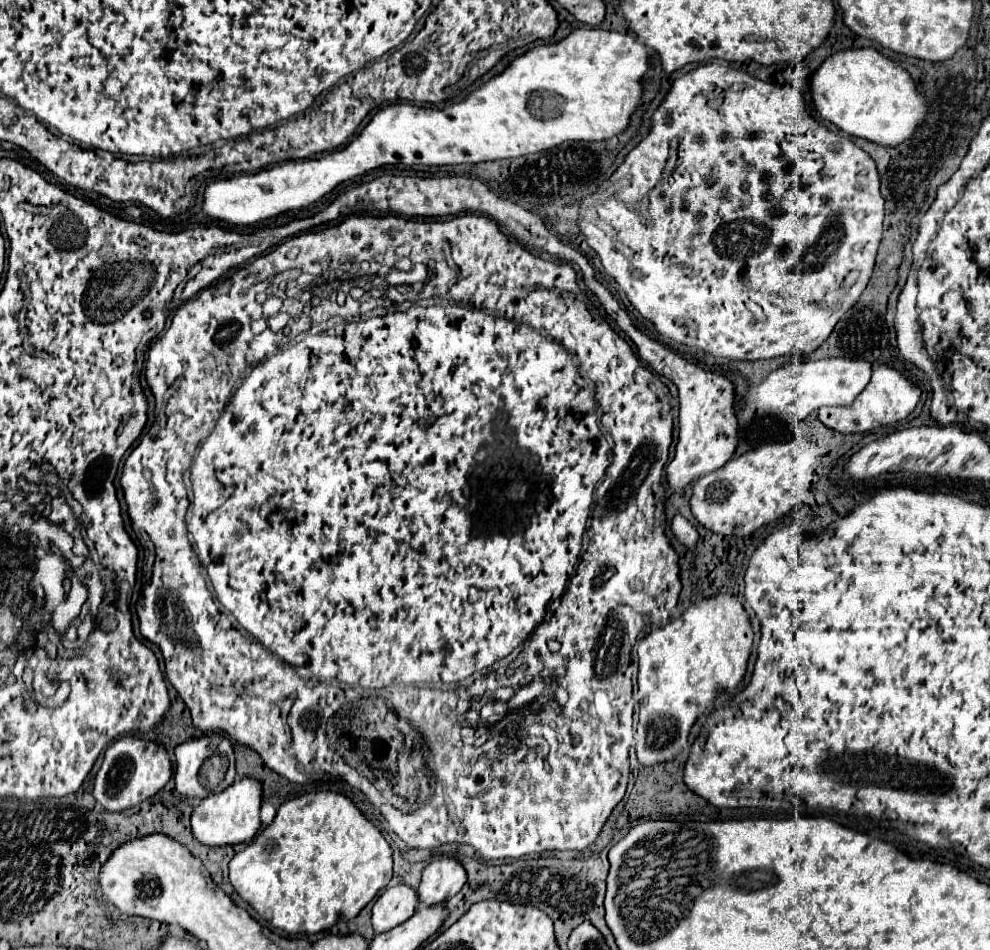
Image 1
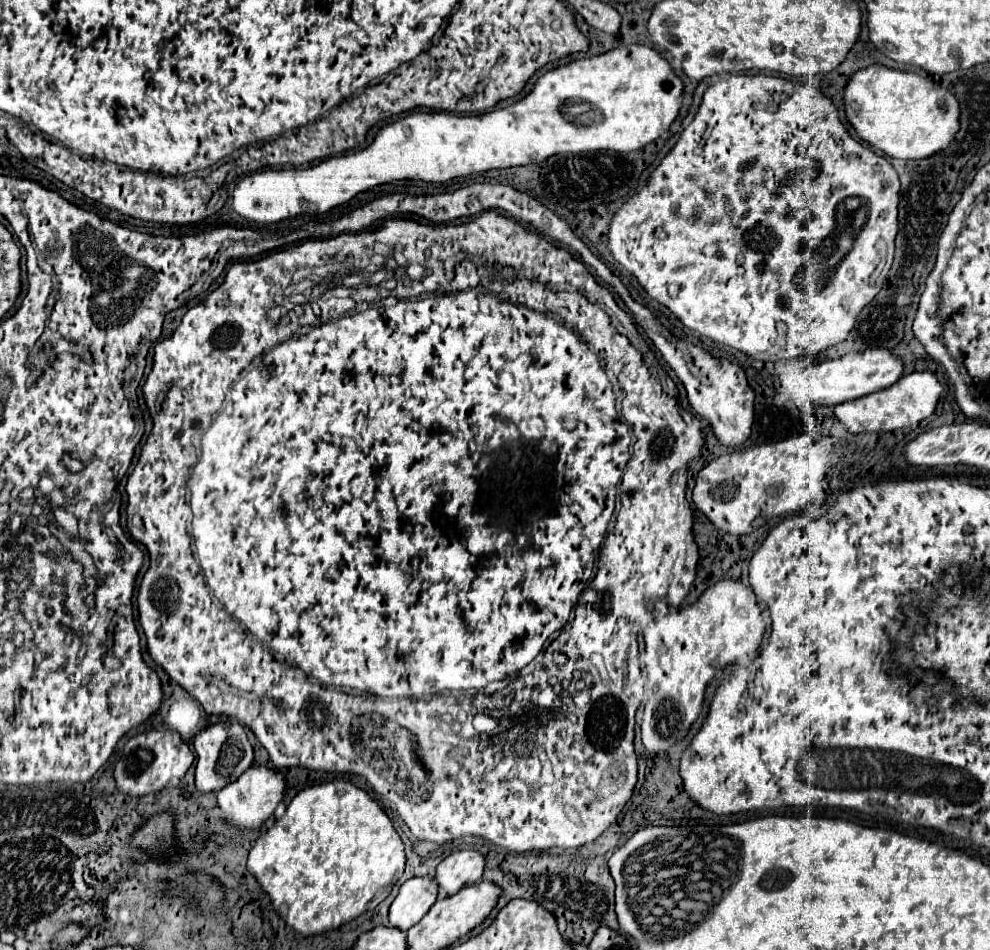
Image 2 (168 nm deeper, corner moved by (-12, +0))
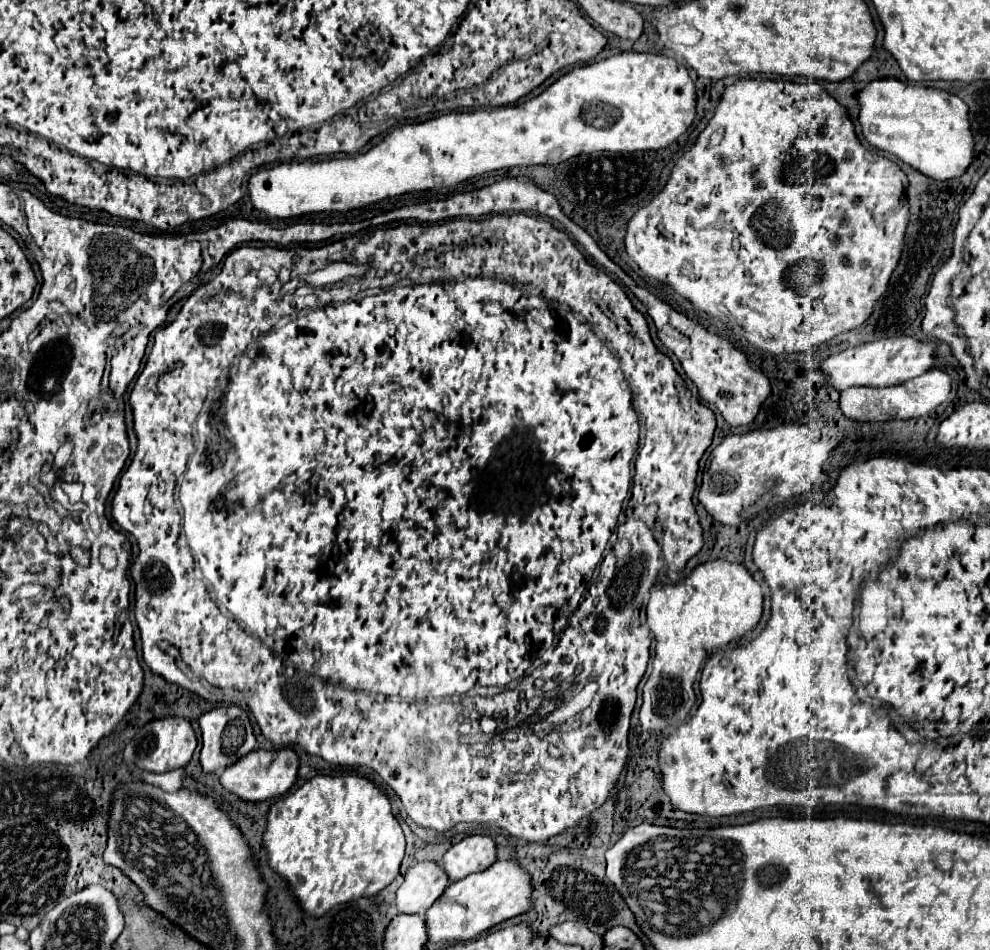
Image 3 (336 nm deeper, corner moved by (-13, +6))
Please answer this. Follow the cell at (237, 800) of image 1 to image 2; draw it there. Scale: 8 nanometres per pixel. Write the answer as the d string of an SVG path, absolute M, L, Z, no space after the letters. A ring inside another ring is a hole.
M253 765L239 777L239 781L233 781L227 785L227 789L221 789L217 793L217 803L221 811L227 811L231 815L231 823L239 829L259 829L275 811L279 801L283 799L285 793L285 775L281 771L263 767L263 765Z

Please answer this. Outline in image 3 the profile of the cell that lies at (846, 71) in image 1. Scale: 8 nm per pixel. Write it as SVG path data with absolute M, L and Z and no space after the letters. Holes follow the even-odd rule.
M890 77L870 81L858 93L858 103L862 135L872 147L898 157L938 181L958 179L970 165L974 141L968 123L968 107L958 95Z

